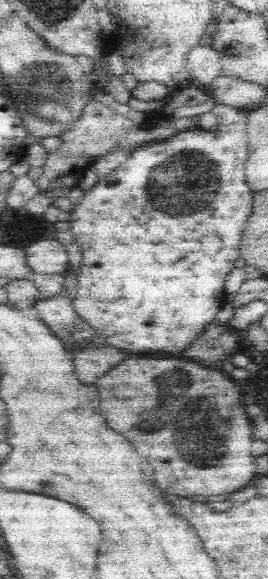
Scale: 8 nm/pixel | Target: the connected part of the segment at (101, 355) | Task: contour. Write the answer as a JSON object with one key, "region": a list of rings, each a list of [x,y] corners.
{"region":[[[88,344],[86,348],[73,356],[76,376],[82,384],[96,384],[100,376],[104,376],[131,356],[114,346],[104,345],[103,347],[95,348],[94,345]]]}

